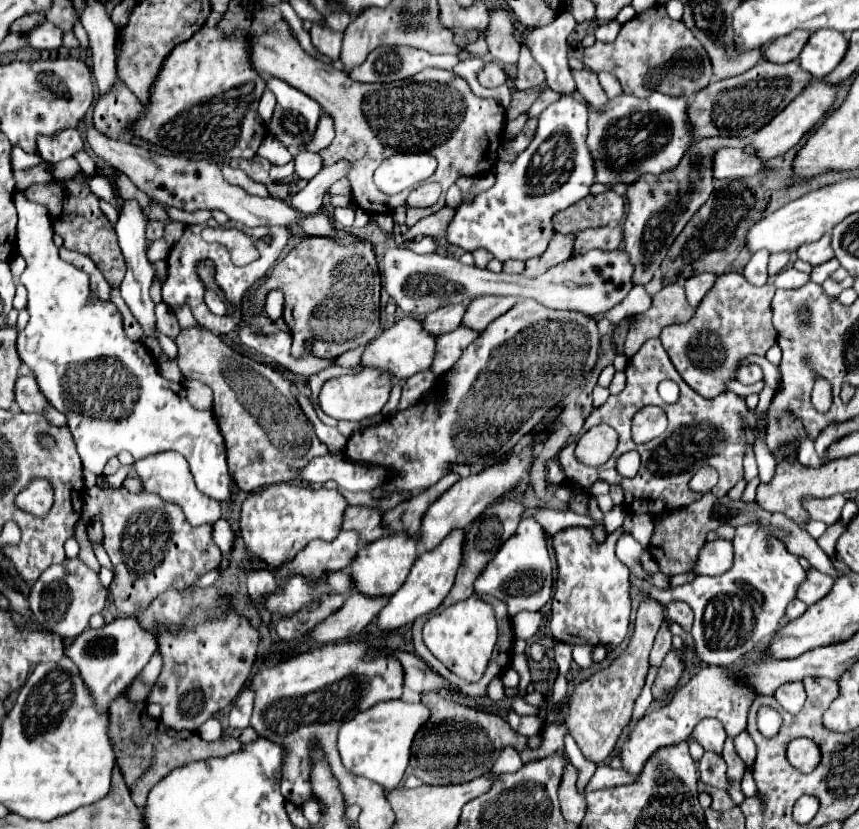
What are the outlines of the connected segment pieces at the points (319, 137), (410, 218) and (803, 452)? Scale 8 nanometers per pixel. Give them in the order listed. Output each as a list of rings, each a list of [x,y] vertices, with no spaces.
[[[322,115],[320,117],[320,123],[318,123],[318,129],[314,133],[314,139],[308,145],[304,145],[304,149],[316,153],[316,151],[328,147],[332,139],[334,139],[334,123],[332,123],[332,117],[330,115]]]
[[[444,195],[440,197],[440,201],[432,207],[426,207],[426,209],[414,209],[414,207],[406,207],[406,227],[412,227],[414,223],[418,223],[422,217],[428,217],[432,213],[436,213],[438,209],[444,207]]]
[[[810,439],[802,441],[802,445],[798,452],[798,461],[809,467],[818,469],[822,466],[821,459],[814,448],[814,443]]]

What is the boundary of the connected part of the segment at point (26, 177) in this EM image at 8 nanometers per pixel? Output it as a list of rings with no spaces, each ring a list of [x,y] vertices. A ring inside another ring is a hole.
[[[30,167],[30,169],[24,169],[24,171],[14,171],[14,179],[16,179],[18,189],[26,189],[28,185],[34,185],[34,183],[52,181],[54,177],[48,171],[44,171],[42,167]]]

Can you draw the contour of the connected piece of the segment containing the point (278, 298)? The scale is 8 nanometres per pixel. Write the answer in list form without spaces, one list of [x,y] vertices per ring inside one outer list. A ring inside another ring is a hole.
[[[274,289],[274,291],[268,293],[266,313],[270,315],[270,319],[278,319],[282,315],[282,303],[284,303],[284,297],[282,297],[280,289]]]

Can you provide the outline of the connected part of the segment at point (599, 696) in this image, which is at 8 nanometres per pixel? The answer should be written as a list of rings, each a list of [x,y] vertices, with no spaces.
[[[646,597],[638,611],[636,611],[636,623],[634,623],[634,635],[632,641],[628,645],[628,655],[630,655],[630,667],[624,669],[614,669],[614,671],[606,671],[606,673],[596,673],[592,675],[592,679],[580,683],[566,707],[564,719],[558,719],[556,723],[548,725],[546,731],[542,733],[542,745],[536,751],[524,751],[522,753],[522,761],[536,761],[536,759],[544,759],[548,755],[552,755],[558,749],[564,749],[564,735],[566,731],[572,733],[572,737],[576,739],[578,747],[582,749],[584,757],[588,757],[594,763],[606,761],[616,745],[618,735],[622,733],[622,729],[628,725],[630,715],[632,715],[632,705],[636,701],[636,697],[640,695],[642,687],[644,687],[644,679],[646,679],[646,669],[648,669],[648,653],[652,649],[652,641],[660,629],[664,621],[664,607],[660,605],[660,601]]]

